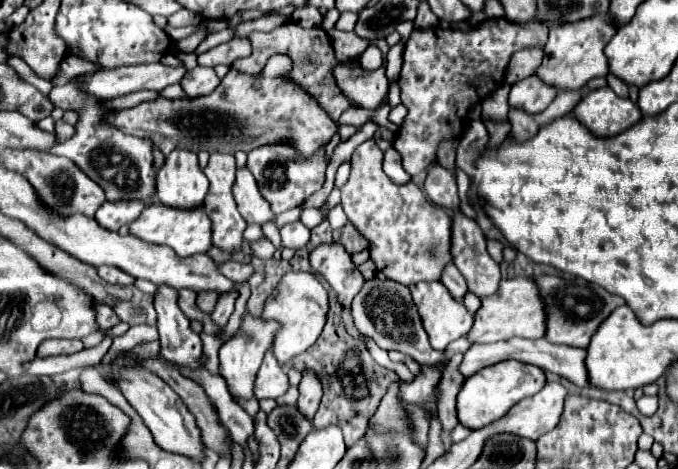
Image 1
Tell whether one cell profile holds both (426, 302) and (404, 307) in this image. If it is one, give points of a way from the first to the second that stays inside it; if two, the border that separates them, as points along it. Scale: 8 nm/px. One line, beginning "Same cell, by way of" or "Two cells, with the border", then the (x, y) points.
Two cells, with the border (408, 286), (421, 316), (423, 327), (429, 336), (431, 347), (437, 351), (444, 352)

